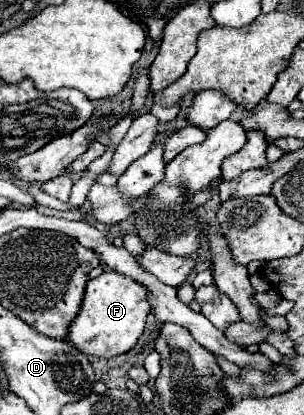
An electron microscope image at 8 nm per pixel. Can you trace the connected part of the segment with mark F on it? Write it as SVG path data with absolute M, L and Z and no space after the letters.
M114 270L102 272L98 278L86 282L80 314L72 320L66 340L76 350L94 358L114 358L132 350L144 332L146 316L150 314L150 302L146 302L146 288L128 276Z

